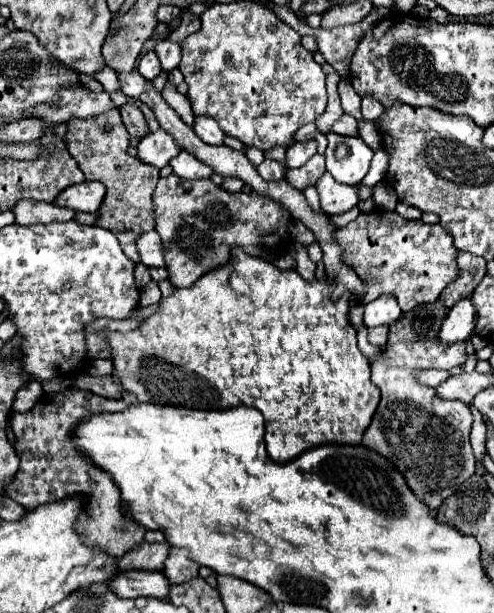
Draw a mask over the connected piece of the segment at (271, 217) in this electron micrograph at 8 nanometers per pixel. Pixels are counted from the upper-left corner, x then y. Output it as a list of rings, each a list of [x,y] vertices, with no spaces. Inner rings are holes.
[[[174,173],[168,177],[160,177],[156,191],[152,195],[154,203],[154,221],[156,231],[164,245],[164,259],[168,269],[168,281],[174,287],[190,287],[200,275],[208,273],[210,269],[216,269],[224,265],[230,259],[230,247],[240,245],[246,253],[260,257],[260,247],[276,249],[282,243],[288,243],[286,225],[290,221],[290,211],[284,209],[278,201],[272,201],[270,197],[258,195],[254,191],[250,193],[228,193],[222,187],[218,187],[212,179],[196,179],[196,181],[184,181],[176,177]]]

